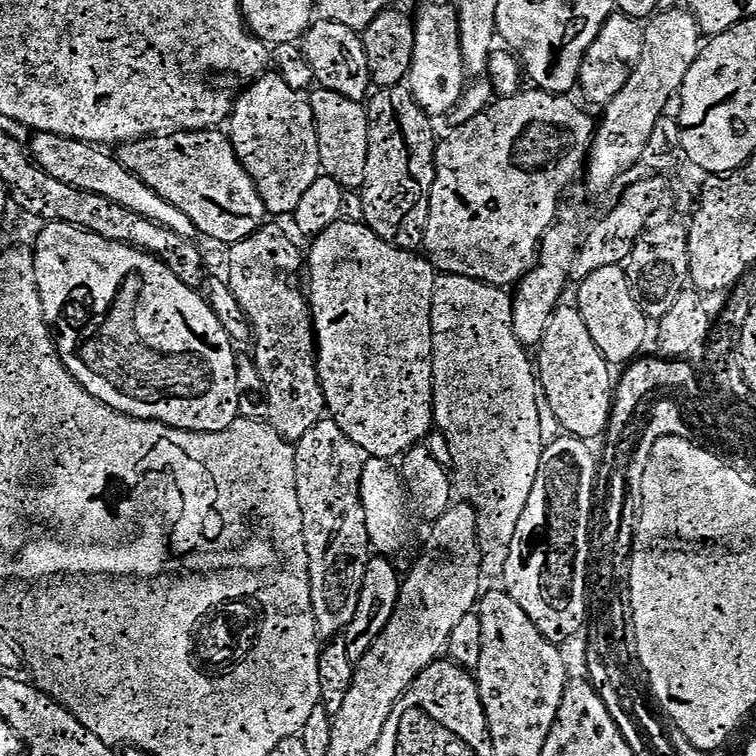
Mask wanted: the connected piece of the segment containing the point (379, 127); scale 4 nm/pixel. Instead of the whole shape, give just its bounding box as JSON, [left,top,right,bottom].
[363,86,436,250]

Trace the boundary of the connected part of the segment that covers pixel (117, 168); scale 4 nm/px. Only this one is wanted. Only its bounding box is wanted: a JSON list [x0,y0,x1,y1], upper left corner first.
[30,132,197,238]

